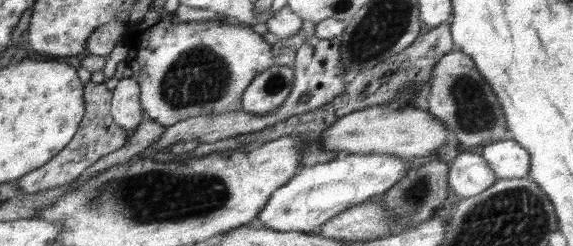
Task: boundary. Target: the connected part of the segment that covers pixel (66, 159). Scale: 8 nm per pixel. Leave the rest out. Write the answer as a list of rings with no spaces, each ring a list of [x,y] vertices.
[[[89,81],[85,85],[85,94],[87,112],[74,141],[64,151],[60,152],[60,155],[56,155],[48,165],[28,173],[21,181],[17,181],[18,187],[24,193],[32,195],[67,184],[72,185],[80,179],[86,170],[96,165],[104,157],[111,155],[111,153],[123,149],[129,142],[130,133],[128,133],[128,129],[118,123],[113,116],[113,97],[115,93],[108,89],[106,82]]]

